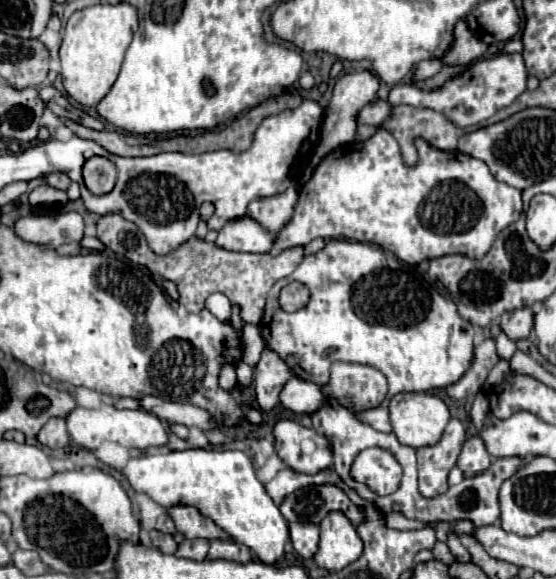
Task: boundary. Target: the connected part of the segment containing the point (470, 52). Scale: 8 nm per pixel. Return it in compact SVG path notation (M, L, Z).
M461 20L461 22L457 22L457 28L455 28L453 48L445 54L445 58L441 62L451 64L451 66L469 64L469 62L477 60L479 56L483 56L485 50L487 50L485 44L481 44L481 40L477 40L477 36L473 36L473 32Z

